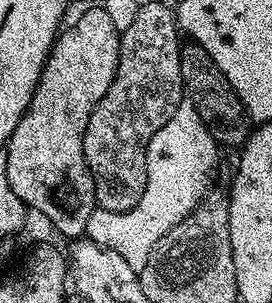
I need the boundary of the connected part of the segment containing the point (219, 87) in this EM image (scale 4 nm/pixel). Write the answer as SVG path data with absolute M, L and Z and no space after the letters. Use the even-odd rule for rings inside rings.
M184 44L180 48L180 63L182 64L182 84L187 101L194 104L198 116L208 127L210 136L221 147L243 147L248 140L249 127L236 126L240 121L245 121L246 111L240 97L232 90L232 85L222 76L218 64L210 60L210 56L201 46Z

